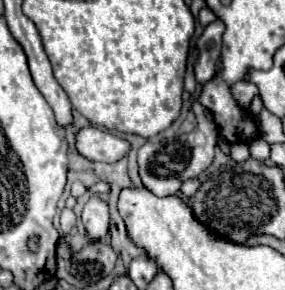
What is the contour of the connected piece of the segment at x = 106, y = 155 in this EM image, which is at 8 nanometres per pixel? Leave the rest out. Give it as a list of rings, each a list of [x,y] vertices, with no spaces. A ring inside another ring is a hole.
[[[92,125],[82,127],[76,133],[76,151],[86,159],[114,163],[120,157],[124,157],[128,149],[130,149],[128,141]]]

